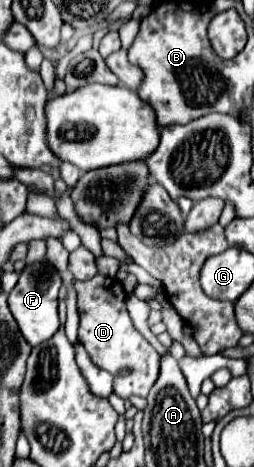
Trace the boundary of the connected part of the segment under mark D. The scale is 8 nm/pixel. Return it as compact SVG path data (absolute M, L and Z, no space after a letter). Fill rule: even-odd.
M96 275L88 281L74 281L74 289L78 295L78 341L86 347L90 359L100 367L116 375L114 393L122 399L132 395L146 397L154 379L160 371L160 355L156 349L136 331L132 319L126 309L126 291L118 279ZM128 367L132 373L128 377L118 377L118 371Z

